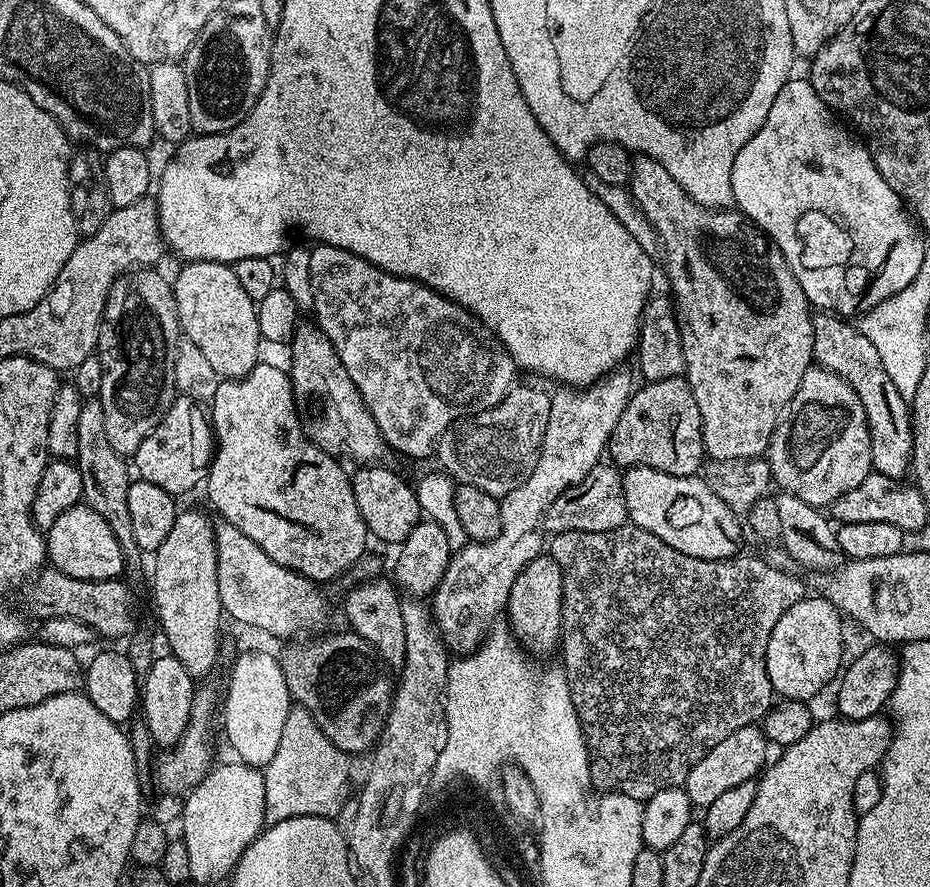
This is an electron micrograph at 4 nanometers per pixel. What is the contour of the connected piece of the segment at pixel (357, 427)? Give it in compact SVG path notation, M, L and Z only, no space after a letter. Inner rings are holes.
M301 322L292 335L291 348L290 375L292 391L296 393L296 407L301 413L312 412L302 420L308 439L341 461L353 460L356 466L379 465L383 461L380 459L389 455L388 443L382 430L378 430L378 422L374 422L362 394L358 394L358 386L354 386L350 374L346 374L346 366L342 366L342 358L338 358L338 350L334 350L330 338L326 338L319 324Z

